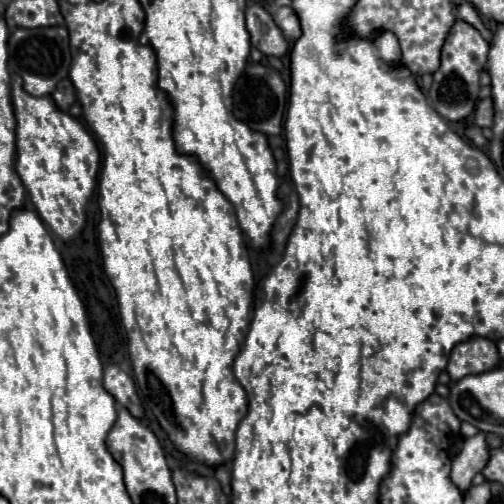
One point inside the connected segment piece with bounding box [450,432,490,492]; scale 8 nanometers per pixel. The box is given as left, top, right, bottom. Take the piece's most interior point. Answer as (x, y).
(475, 453)

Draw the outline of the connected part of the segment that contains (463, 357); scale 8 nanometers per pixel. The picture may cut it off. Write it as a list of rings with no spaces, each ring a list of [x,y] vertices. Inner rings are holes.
[[[474,336],[468,342],[458,344],[448,360],[448,374],[456,382],[468,374],[482,374],[496,368],[500,362],[498,346],[488,340]]]

